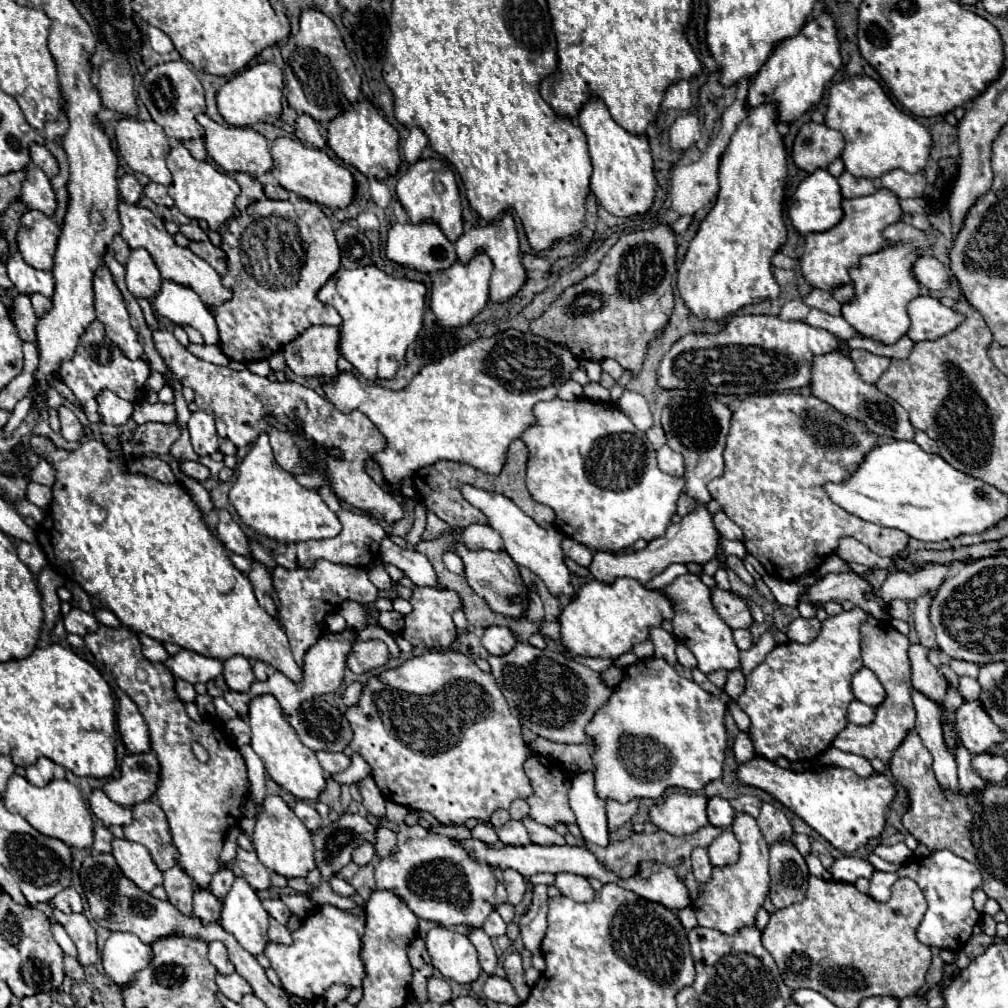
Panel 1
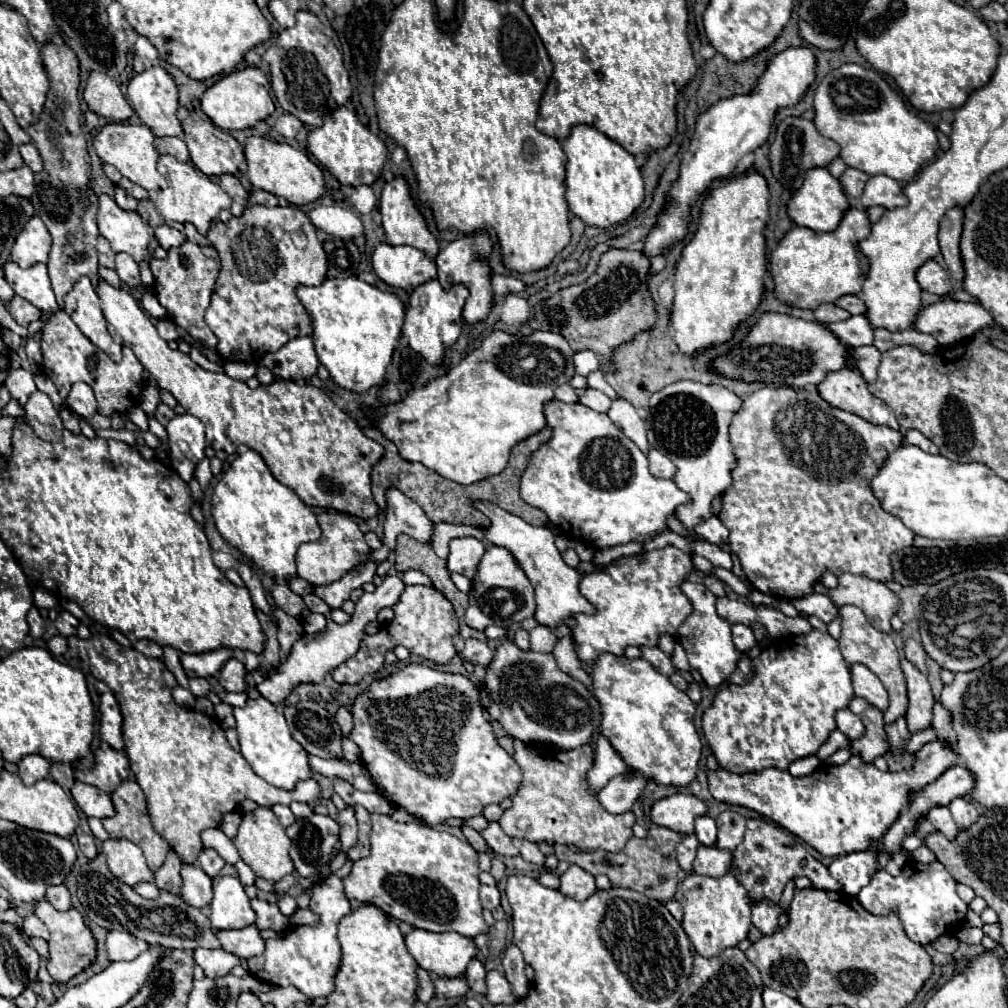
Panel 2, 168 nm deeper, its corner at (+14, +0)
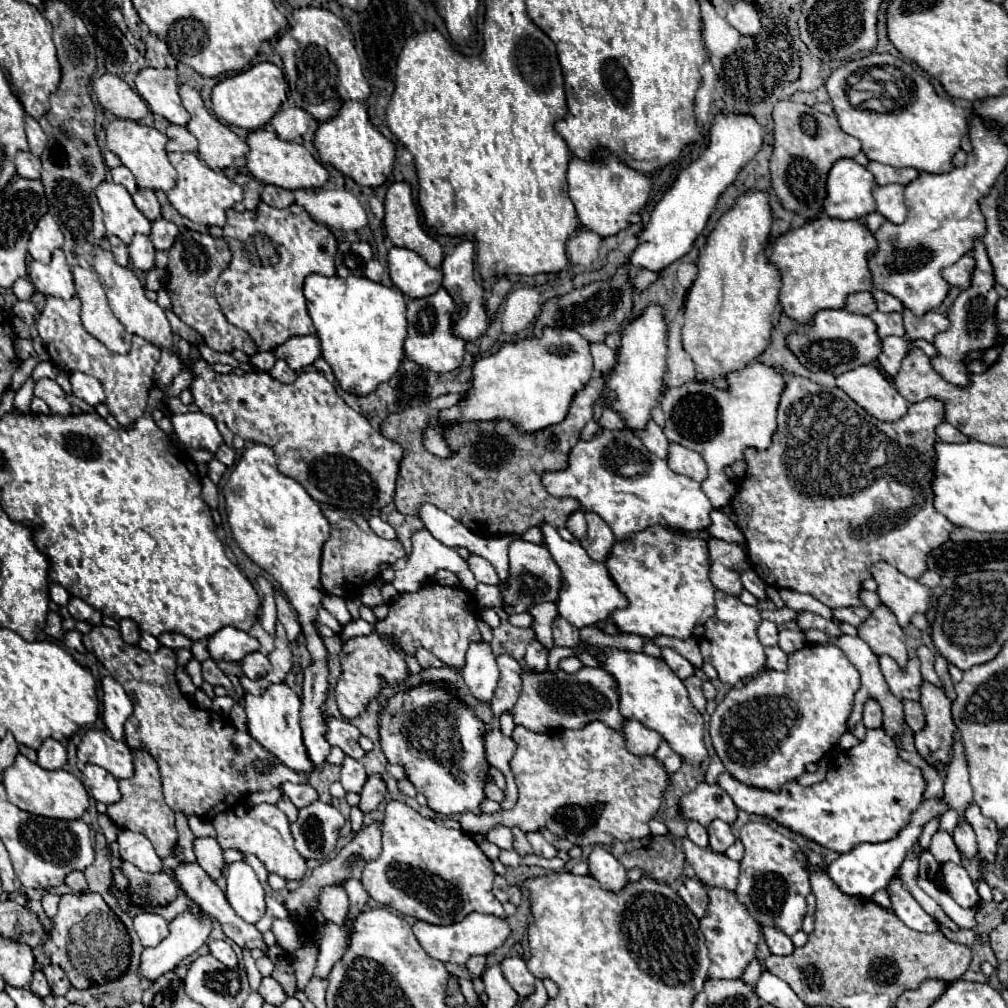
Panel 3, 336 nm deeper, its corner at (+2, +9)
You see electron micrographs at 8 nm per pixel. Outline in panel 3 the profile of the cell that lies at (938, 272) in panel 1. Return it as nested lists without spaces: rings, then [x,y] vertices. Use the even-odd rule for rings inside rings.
[[[963,255],[957,263],[953,263],[947,269],[943,269],[943,277],[945,277],[945,281],[949,285],[967,289],[971,285],[973,271],[975,271],[975,259],[971,255]]]

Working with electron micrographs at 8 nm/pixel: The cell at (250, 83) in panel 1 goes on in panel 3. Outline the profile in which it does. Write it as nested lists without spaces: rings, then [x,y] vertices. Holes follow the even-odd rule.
[[[257,63],[247,71],[241,71],[213,87],[213,111],[227,125],[237,125],[243,129],[259,129],[271,121],[281,103],[287,99],[287,81],[281,69],[273,63]]]

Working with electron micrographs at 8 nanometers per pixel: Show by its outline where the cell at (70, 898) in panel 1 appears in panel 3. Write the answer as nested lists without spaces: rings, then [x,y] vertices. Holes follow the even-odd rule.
[[[71,871],[71,873],[67,875],[65,883],[67,883],[73,891],[81,891],[81,893],[87,891],[87,881],[85,881],[85,877],[83,877],[81,871]]]

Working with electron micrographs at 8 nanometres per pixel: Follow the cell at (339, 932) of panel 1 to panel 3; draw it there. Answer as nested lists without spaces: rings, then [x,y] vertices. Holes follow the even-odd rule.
[[[347,881],[345,885],[343,885],[343,889],[347,891],[347,895],[349,895],[349,901],[351,901],[351,909],[349,909],[349,919],[353,919],[353,917],[357,917],[363,909],[365,909],[365,903],[369,901],[369,895],[367,895],[367,891],[361,887],[361,883],[359,881]]]

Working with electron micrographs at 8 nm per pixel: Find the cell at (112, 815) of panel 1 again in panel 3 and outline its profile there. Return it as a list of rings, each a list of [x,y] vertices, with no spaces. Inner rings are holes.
[[[85,765],[83,767],[83,785],[85,789],[101,803],[105,805],[111,805],[111,803],[117,803],[121,799],[119,795],[119,789],[117,789],[117,779],[105,771],[103,767],[97,767],[97,765]]]

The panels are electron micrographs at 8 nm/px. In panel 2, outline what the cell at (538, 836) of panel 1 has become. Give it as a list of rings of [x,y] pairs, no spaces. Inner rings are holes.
[[[513,838],[513,844],[519,848],[523,860],[533,862],[533,864],[543,864],[543,862],[545,862],[545,856],[543,856],[543,852],[539,850],[539,844],[537,844],[537,842],[521,840],[521,838]]]

